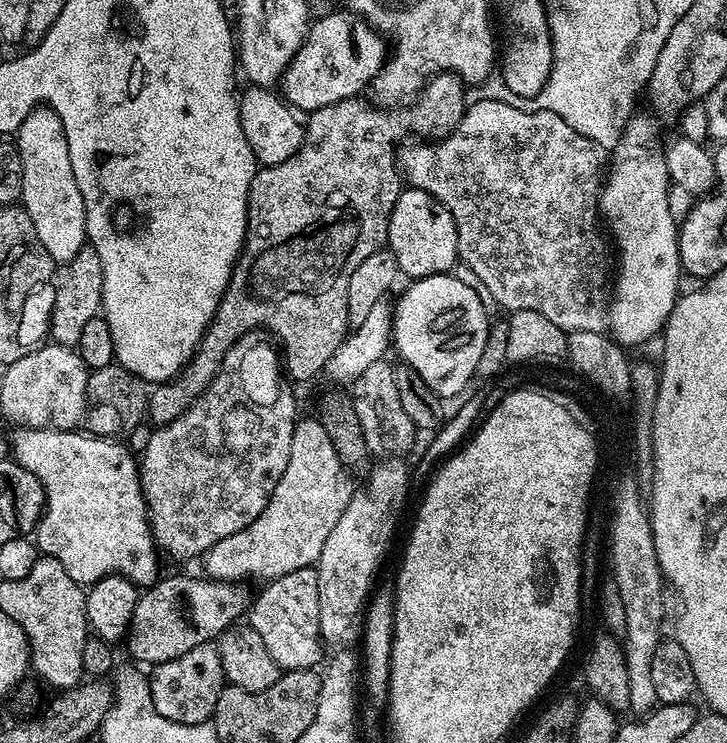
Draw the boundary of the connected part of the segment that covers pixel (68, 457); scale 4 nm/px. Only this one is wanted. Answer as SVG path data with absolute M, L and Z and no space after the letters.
M17 427L10 436L10 452L17 464L20 464L27 472L36 476L38 482L44 488L44 511L40 514L40 521L34 529L34 543L43 555L54 558L62 564L66 574L74 578L82 586L97 584L104 576L124 576L137 586L151 586L156 583L158 573L156 573L156 556L158 549L156 541L152 539L152 527L148 524L148 508L144 504L144 495L140 489L140 470L137 457L131 456L122 445L116 444L115 439L101 438L91 434L85 434L80 430L65 430L63 428L21 428Z

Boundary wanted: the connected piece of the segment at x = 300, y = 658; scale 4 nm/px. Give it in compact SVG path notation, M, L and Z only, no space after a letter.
M315 567L299 568L267 581L260 593L255 593L246 613L247 623L258 630L270 658L281 670L315 669L320 660L320 627L318 626L318 574Z

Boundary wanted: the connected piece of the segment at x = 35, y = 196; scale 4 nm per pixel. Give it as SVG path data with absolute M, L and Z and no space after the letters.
M33 107L14 134L14 140L14 148L20 155L22 166L19 203L26 210L26 214L30 214L30 222L34 222L34 234L38 234L38 242L46 246L46 254L50 254L50 258L57 265L64 264L74 258L80 248L85 247L88 231L82 190L78 190L78 182L74 182L74 166L70 166L70 146L66 146L66 130L62 126L62 118L58 118L58 114L54 114L50 107Z

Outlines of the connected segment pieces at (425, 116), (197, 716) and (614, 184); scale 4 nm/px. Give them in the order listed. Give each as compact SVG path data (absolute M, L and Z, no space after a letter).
M440 72L420 89L414 102L409 103L407 107L403 109L403 111L405 110L404 113L400 113L400 110L377 110L371 103L368 103L369 105L363 104L363 99L360 98L343 100L330 106L322 106L318 110L310 113L304 129L304 145L302 145L293 156L286 158L286 162L261 167L259 171L257 171L254 179L250 182L250 190L248 191L248 229L246 230L246 238L244 239L244 251L241 252L240 257L236 260L236 265L232 267L234 282L228 283L234 284L234 290L232 290L232 292L225 290L220 299L220 305L216 308L216 316L220 319L220 328L222 328L224 332L220 332L220 336L210 336L210 338L206 338L206 344L200 344L202 350L196 350L195 354L192 355L196 359L196 362L187 362L184 369L181 370L177 376L164 381L163 384L155 385L155 387L151 389L146 416L149 421L151 419L153 420L153 425L163 426L174 418L178 418L200 396L199 394L194 394L193 398L190 394L188 394L188 396L182 394L182 392L178 394L178 384L174 382L178 382L178 379L182 380L182 378L184 378L184 380L190 380L190 384L198 384L198 388L205 392L210 386L210 382L216 377L214 366L220 366L222 358L226 352L230 350L230 346L234 346L234 342L238 342L238 338L242 338L247 332L267 330L271 333L275 343L278 345L279 351L282 353L283 367L293 381L295 381L294 379L312 380L316 375L319 374L320 376L321 373L325 371L330 356L334 354L339 344L344 340L344 337L350 332L348 326L348 287L350 286L350 280L354 274L354 270L358 270L358 266L362 266L362 262L366 262L366 258L377 255L377 253L385 247L388 238L390 214L394 210L394 202L398 202L398 194L402 190L402 173L398 163L398 145L401 143L399 140L404 136L404 128L408 132L413 132L413 134L416 135L413 137L416 138L443 138L445 136L451 136L452 133L455 132L458 122L462 122L462 118L464 117L466 107L464 91L466 91L466 85L456 73Z
M212 642L186 650L182 658L170 658L170 662L155 665L148 676L154 710L158 710L162 718L170 718L170 722L179 724L209 723L214 706L218 706L218 694L222 694L225 683L222 658Z
M638 116L629 119L628 126L624 129L624 136L620 139L618 147L614 149L600 193L599 215L606 228L608 223L608 228L616 239L615 255L616 252L620 255L620 273L617 276L615 273L614 287L610 292L607 331L621 346L644 344L651 336L659 337L663 333L664 325L667 324L668 316L672 313L672 307L676 305L678 293L681 291L680 237L677 221L673 220L670 214L670 198L668 197L670 177L668 166L664 161L664 148L662 140L660 144L660 136L656 133L651 118Z

